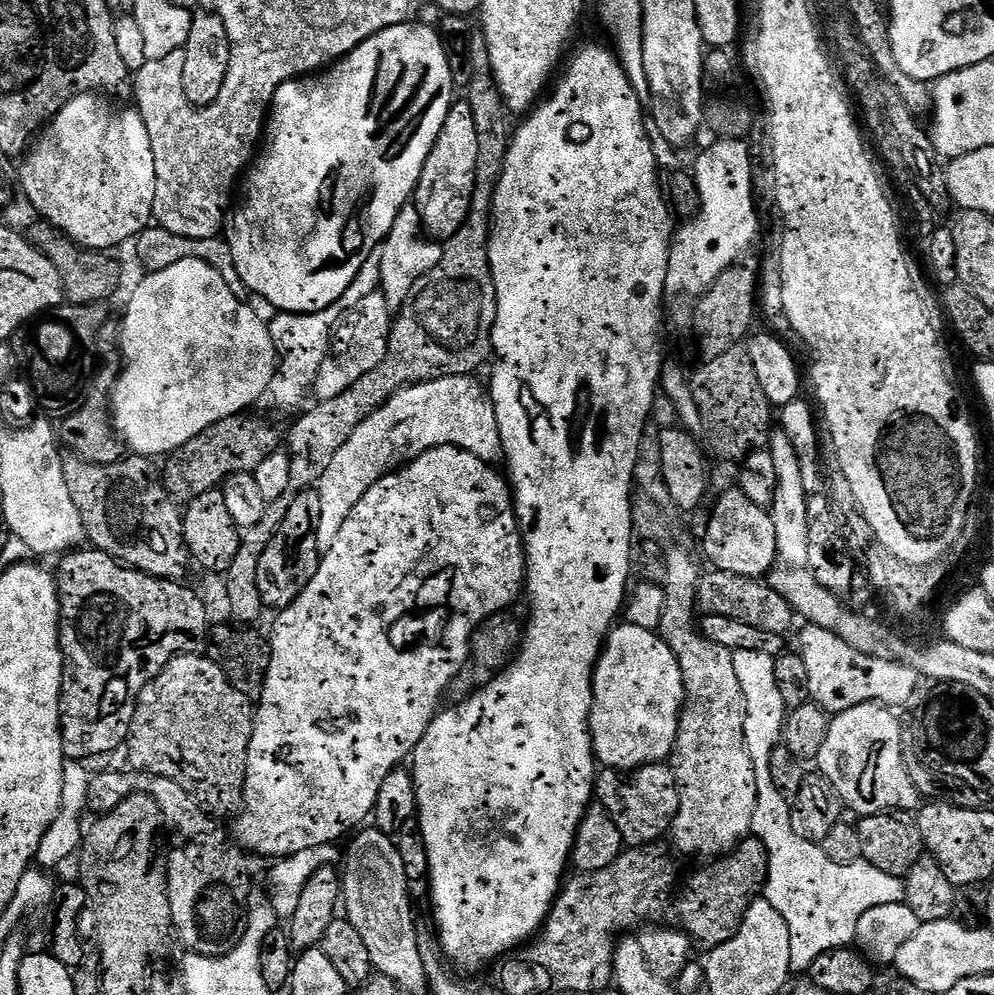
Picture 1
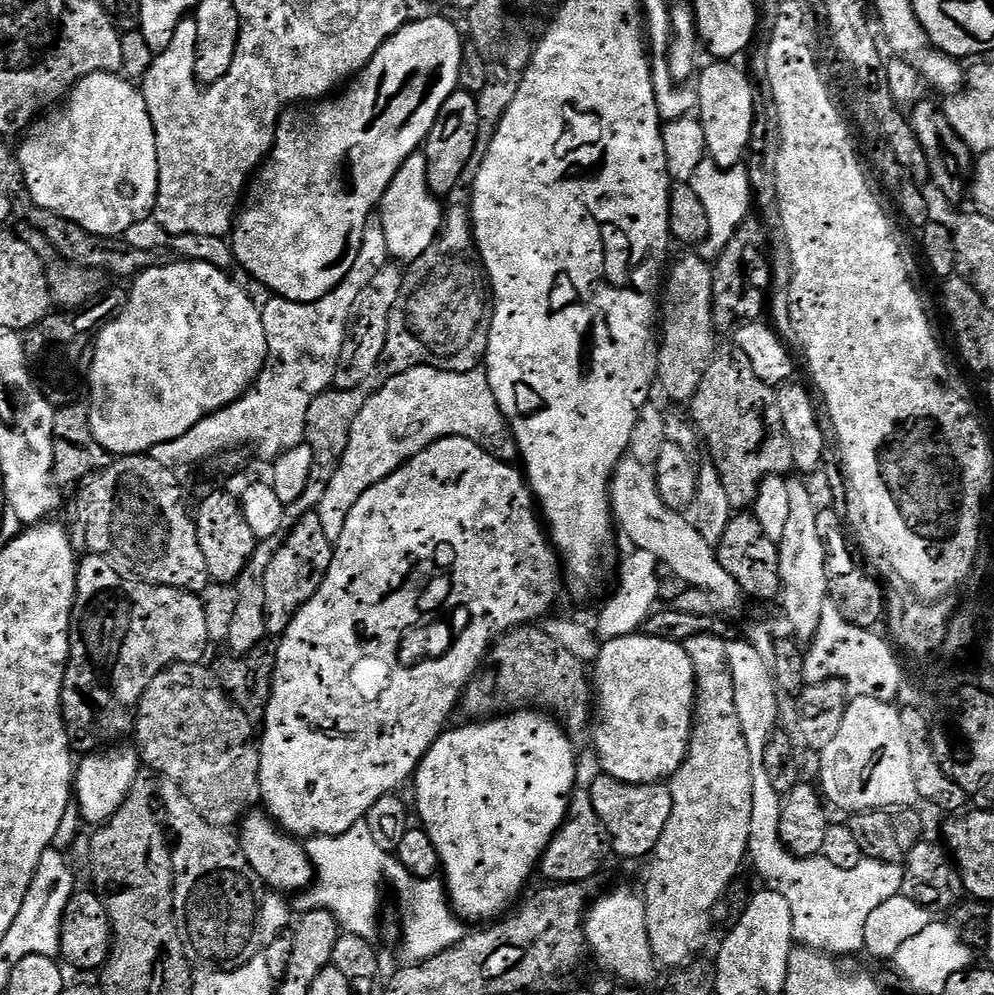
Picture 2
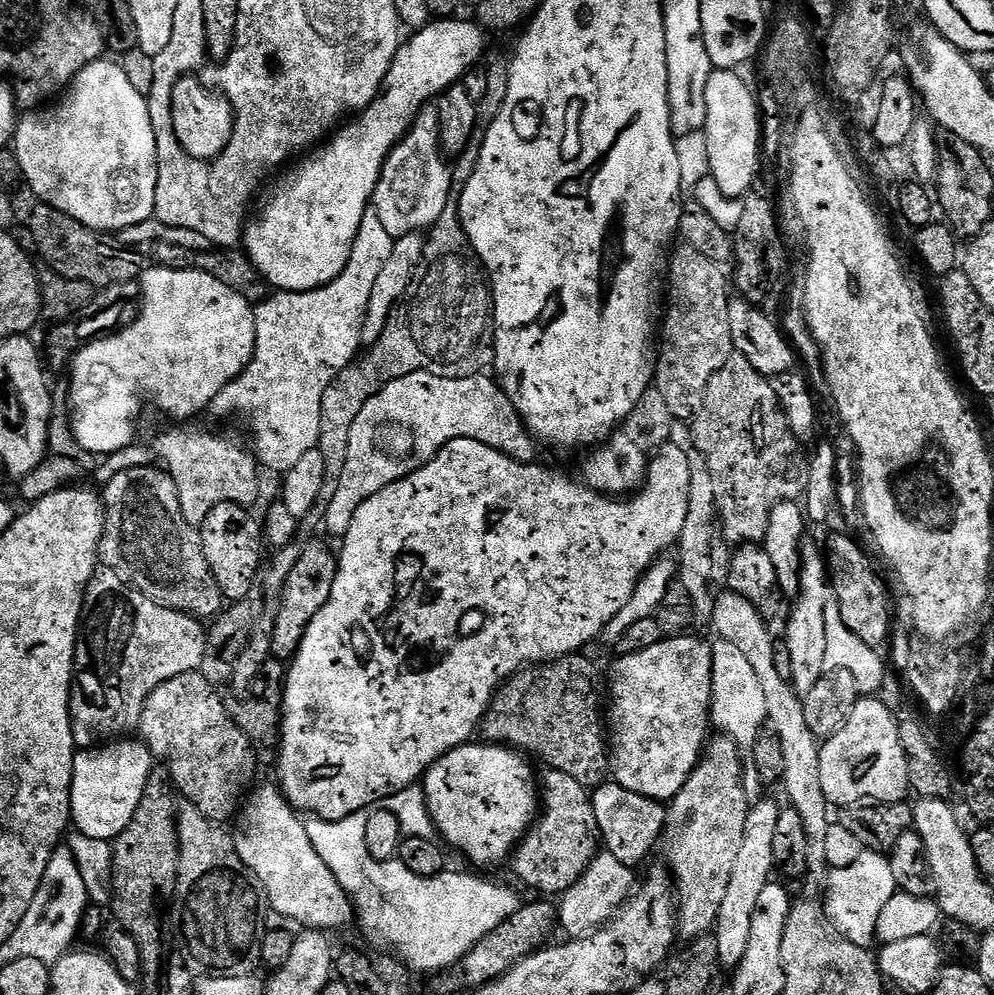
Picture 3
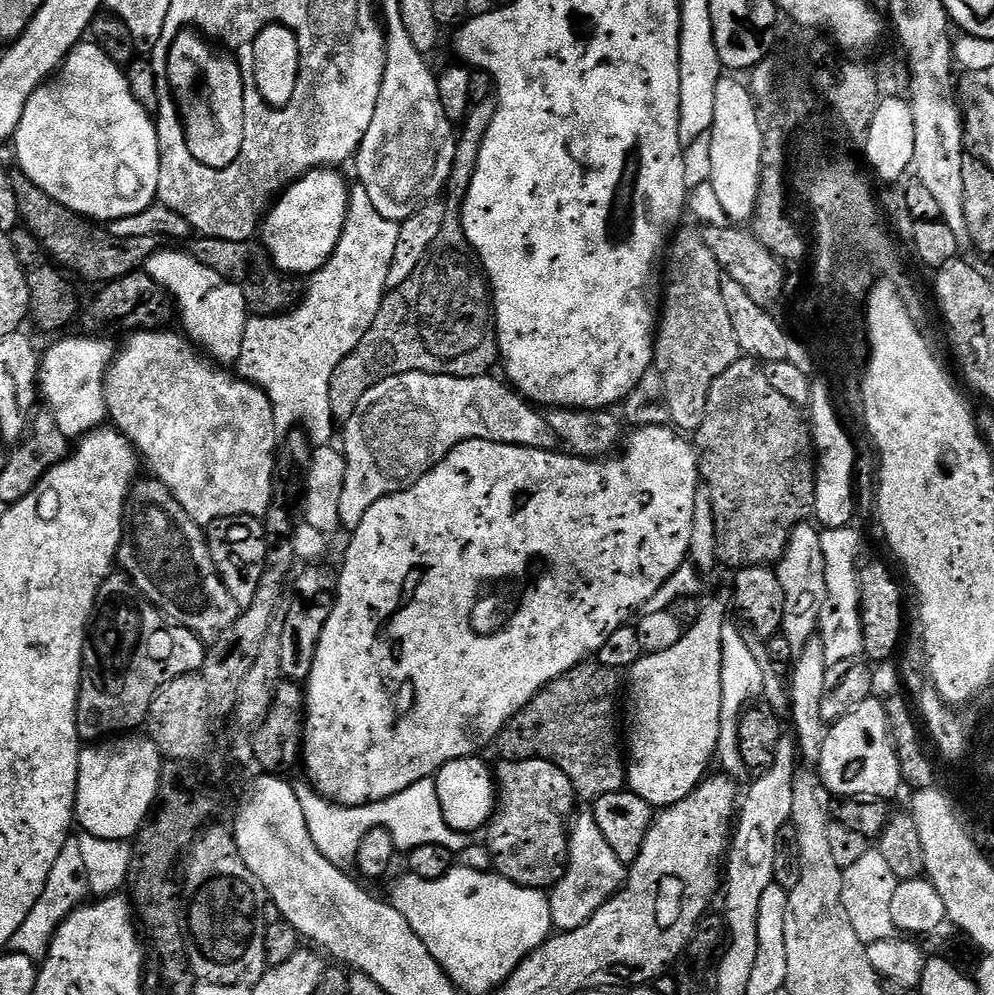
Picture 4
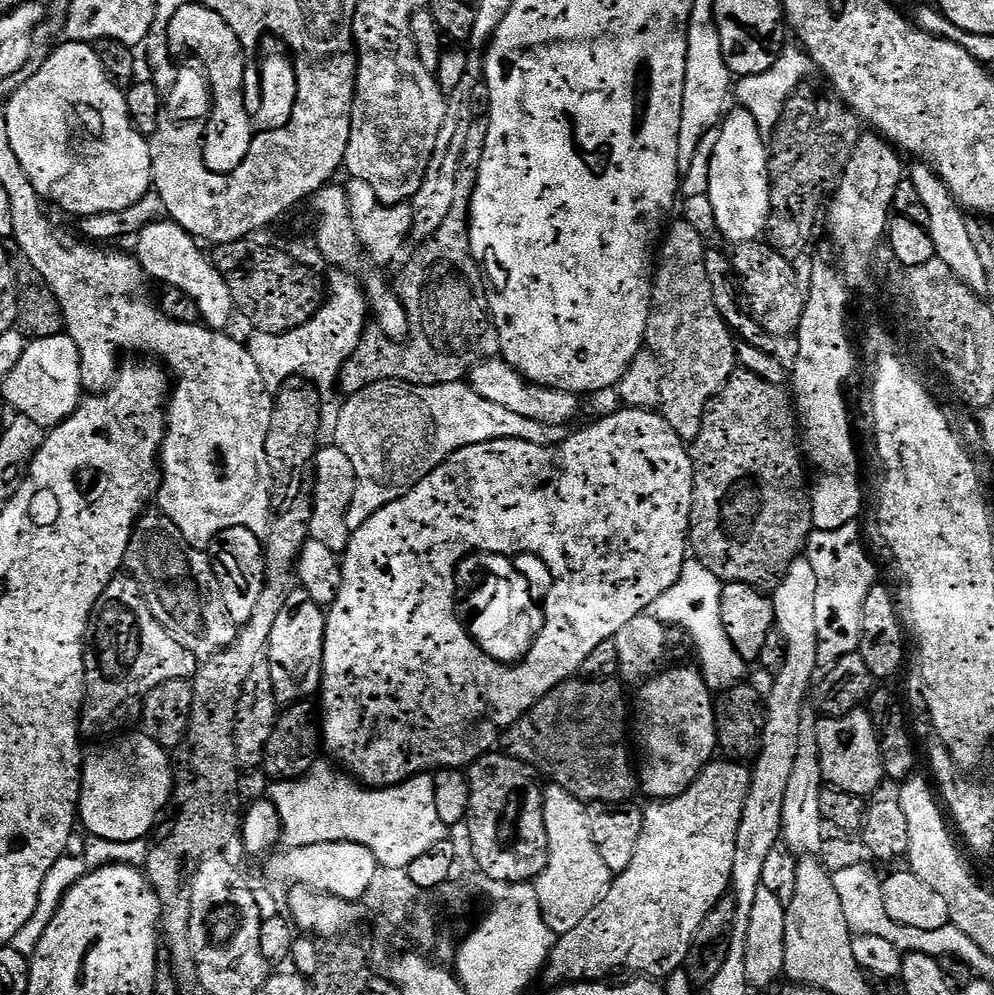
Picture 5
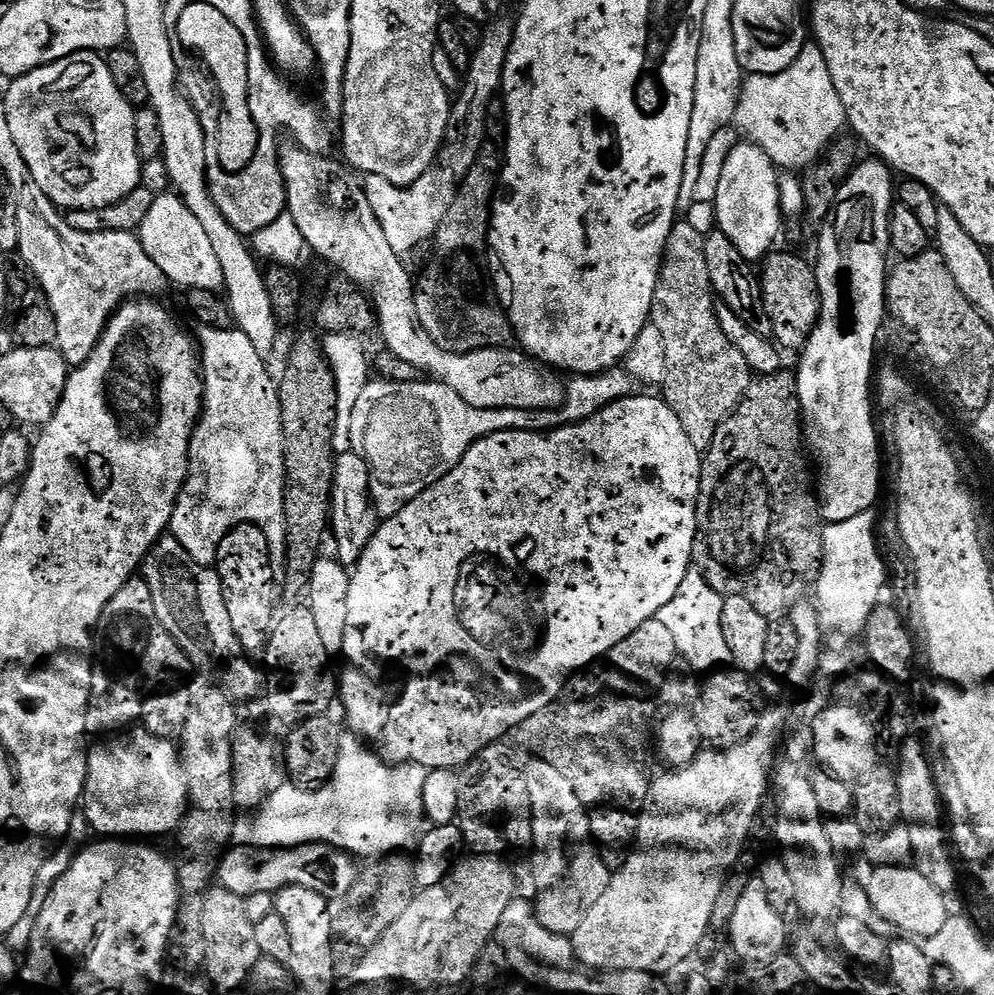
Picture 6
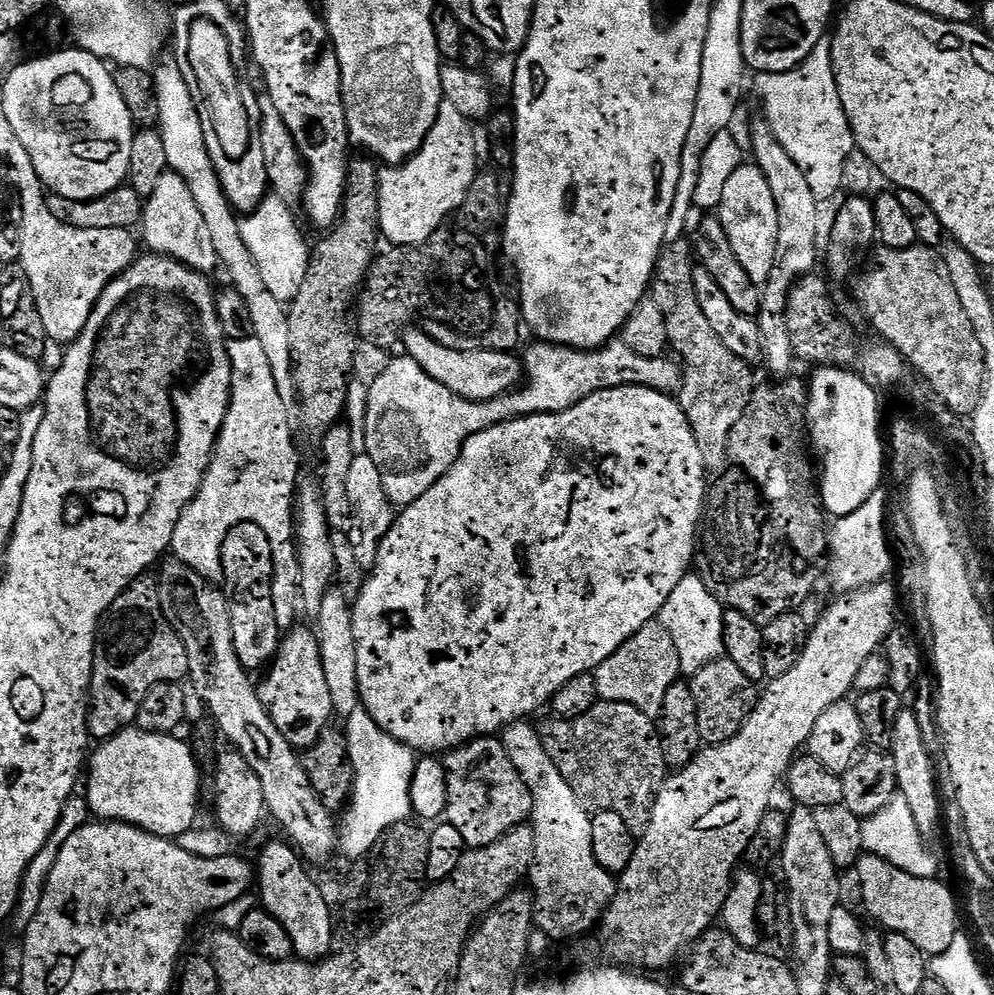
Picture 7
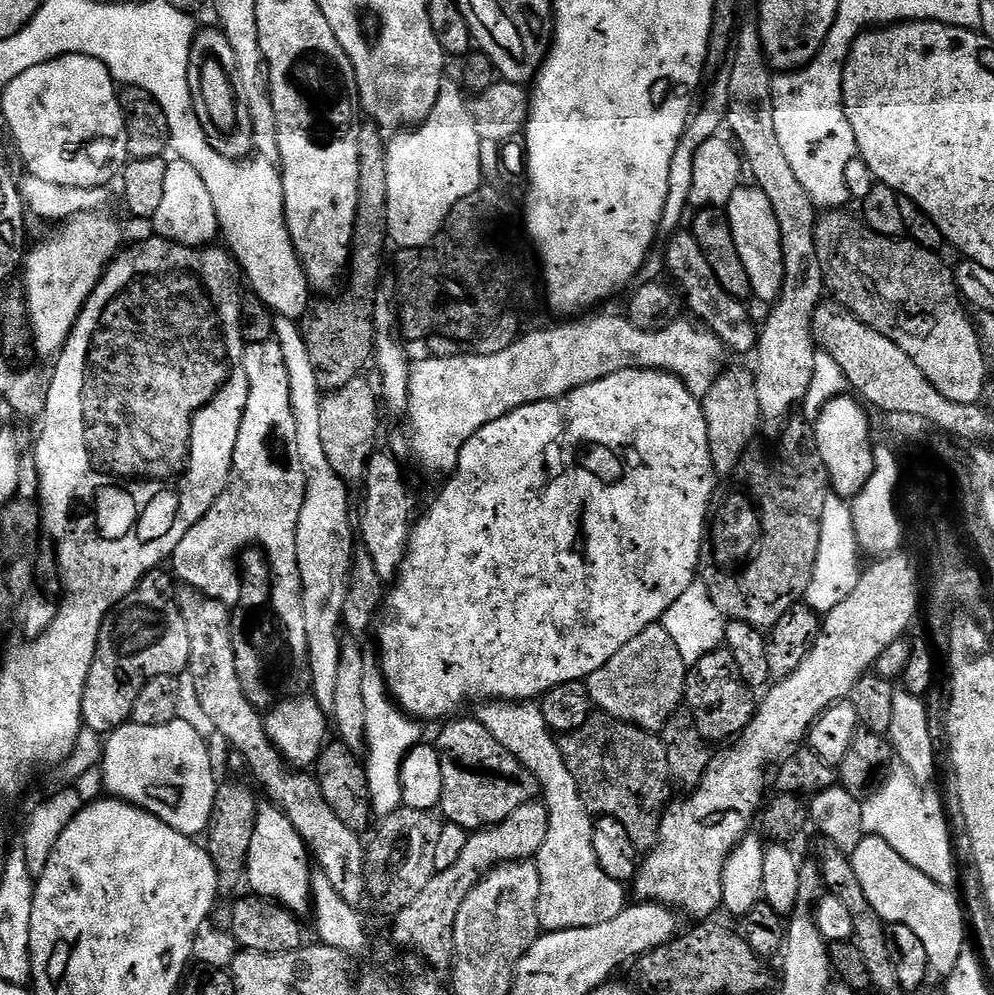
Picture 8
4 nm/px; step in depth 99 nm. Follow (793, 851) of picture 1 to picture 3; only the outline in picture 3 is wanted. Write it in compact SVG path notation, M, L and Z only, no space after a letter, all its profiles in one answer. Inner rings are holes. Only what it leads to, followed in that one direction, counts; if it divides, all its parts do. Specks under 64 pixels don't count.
M719 638L711 641L712 646L712 715L711 721L716 724L723 735L731 738L741 753L748 754L743 757L744 762L744 789L749 801L756 802L761 799L762 781L758 774L758 766L754 766L754 758L750 753L754 750L754 742L765 731L768 711L766 710L766 694L762 694L762 685L758 682L758 674L754 674L754 666L750 666L750 661L744 657L742 650L738 646L733 646L731 642L726 642ZM865 850L862 858L854 862L854 866L831 869L827 876L828 889L825 890L824 896L822 895L822 903L828 921L847 940L854 942L854 946L871 949L877 943L876 923L882 898L890 897L898 890L894 882L894 870L890 870L888 856L883 852Z

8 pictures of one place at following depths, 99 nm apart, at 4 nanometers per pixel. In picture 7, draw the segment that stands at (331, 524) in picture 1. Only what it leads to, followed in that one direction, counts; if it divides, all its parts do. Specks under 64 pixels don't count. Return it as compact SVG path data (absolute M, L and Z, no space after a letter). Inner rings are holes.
M623 339L611 340L601 348L585 350L582 348L567 348L561 344L546 344L532 342L525 352L522 352L522 363L526 373L526 383L519 390L513 390L493 400L467 400L450 391L442 382L438 382L422 368L414 358L400 354L397 360L392 360L376 376L376 381L368 384L368 409L364 415L364 430L362 439L367 455L374 458L380 468L382 480L386 486L386 494L394 506L413 504L430 486L454 466L460 457L462 446L474 434L486 430L495 424L505 424L507 420L516 420L519 416L533 416L543 412L561 412L594 394L601 388L610 390L618 386L646 386L659 392L676 394L680 391L682 368L675 359L668 360L667 355L646 357L635 352L624 344Z

